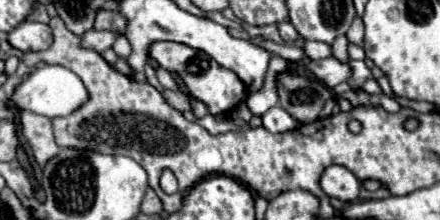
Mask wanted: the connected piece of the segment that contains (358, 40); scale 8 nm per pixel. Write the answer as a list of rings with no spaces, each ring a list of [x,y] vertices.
[[[355,16],[353,24],[347,32],[347,40],[349,40],[349,44],[363,46],[363,20],[361,20],[361,16]]]

